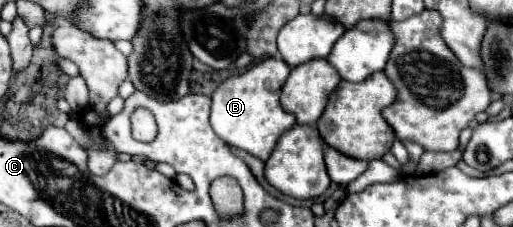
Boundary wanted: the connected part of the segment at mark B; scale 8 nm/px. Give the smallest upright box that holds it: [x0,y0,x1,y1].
[211,59,295,161]

